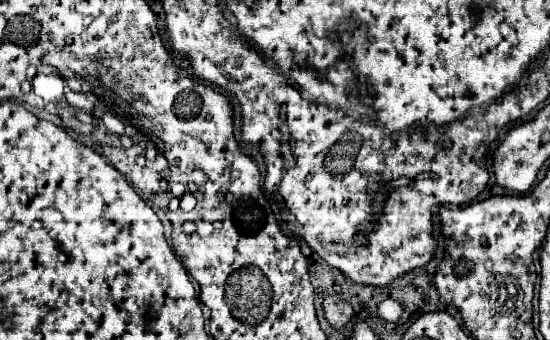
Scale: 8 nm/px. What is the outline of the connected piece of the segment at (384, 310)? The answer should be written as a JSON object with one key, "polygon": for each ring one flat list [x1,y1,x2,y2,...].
{"polygon":[[388,298,388,300,378,304,378,316,382,320,386,320,386,322,398,322,402,318,402,312,404,312,402,304,392,300,392,298]]}

